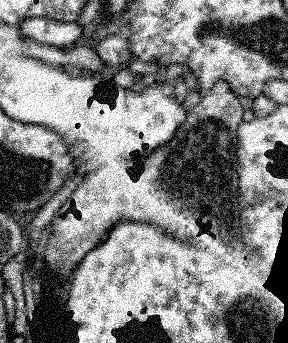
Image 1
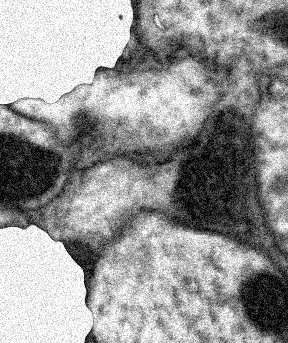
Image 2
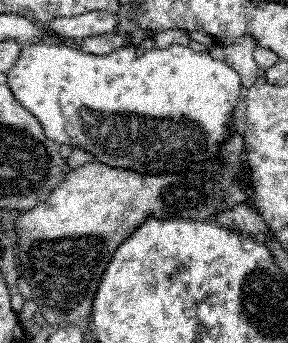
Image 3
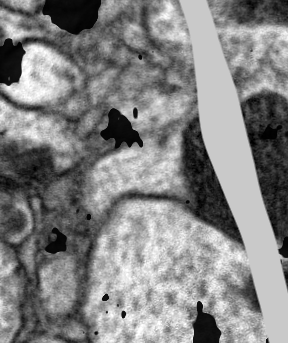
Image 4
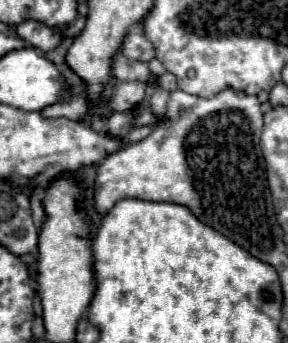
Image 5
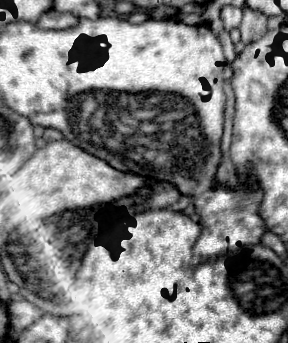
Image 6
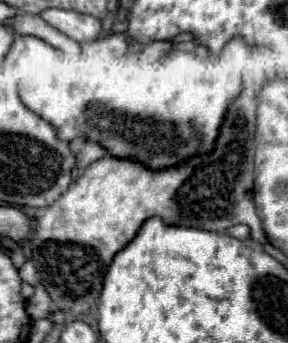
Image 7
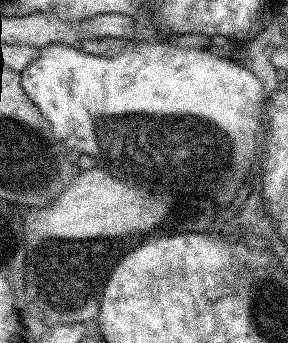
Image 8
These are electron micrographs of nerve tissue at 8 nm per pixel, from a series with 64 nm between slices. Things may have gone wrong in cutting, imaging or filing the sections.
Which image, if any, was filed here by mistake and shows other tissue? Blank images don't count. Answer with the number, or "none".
none

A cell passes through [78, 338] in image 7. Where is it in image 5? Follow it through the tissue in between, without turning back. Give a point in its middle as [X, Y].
[87, 335]

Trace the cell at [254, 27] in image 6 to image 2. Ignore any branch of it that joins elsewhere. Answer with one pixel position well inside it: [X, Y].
[279, 89]

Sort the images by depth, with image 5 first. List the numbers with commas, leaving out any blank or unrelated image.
5, 4, 1, 2, 7, 3, 8, 6

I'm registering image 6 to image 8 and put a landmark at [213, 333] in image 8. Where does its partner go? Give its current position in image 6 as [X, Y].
[193, 298]

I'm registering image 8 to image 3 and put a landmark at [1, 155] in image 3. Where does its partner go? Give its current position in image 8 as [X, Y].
[18, 151]

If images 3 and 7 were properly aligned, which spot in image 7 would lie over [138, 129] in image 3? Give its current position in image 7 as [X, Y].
[149, 124]

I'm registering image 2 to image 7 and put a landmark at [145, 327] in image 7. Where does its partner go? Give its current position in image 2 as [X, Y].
[137, 325]

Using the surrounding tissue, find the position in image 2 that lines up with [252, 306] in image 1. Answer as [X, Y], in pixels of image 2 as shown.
[270, 284]

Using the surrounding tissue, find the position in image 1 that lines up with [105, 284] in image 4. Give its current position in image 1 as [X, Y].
[90, 300]

